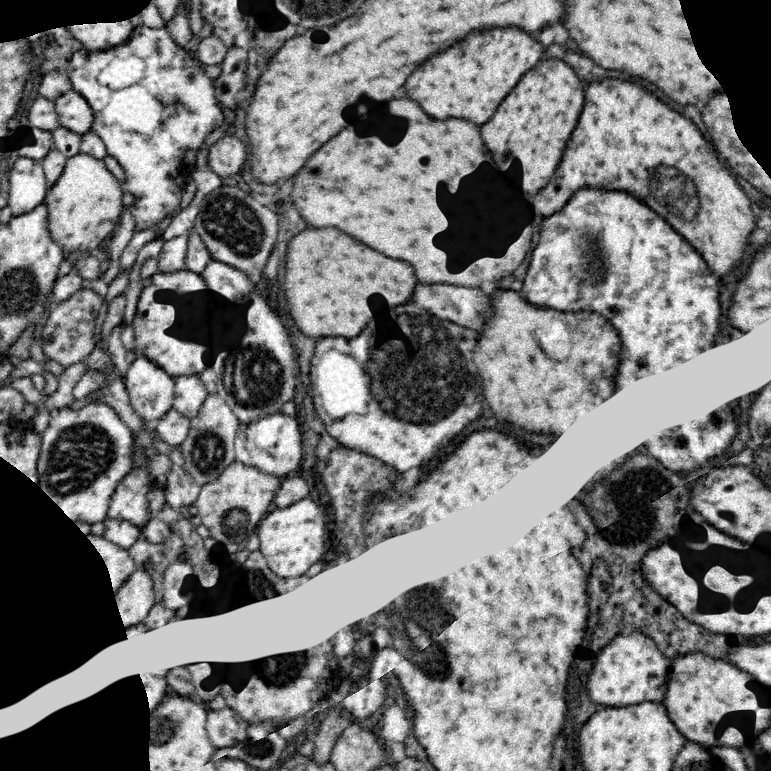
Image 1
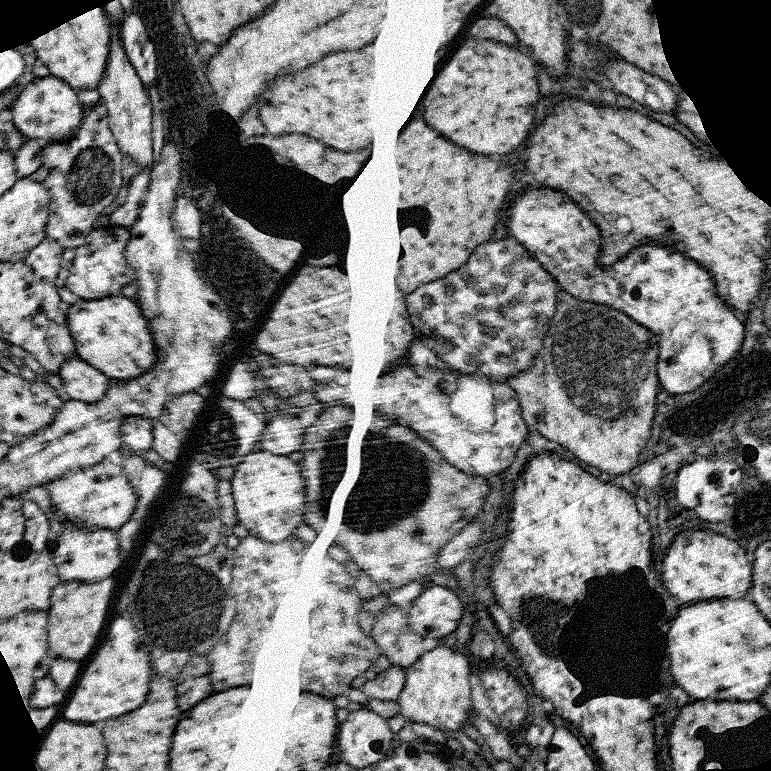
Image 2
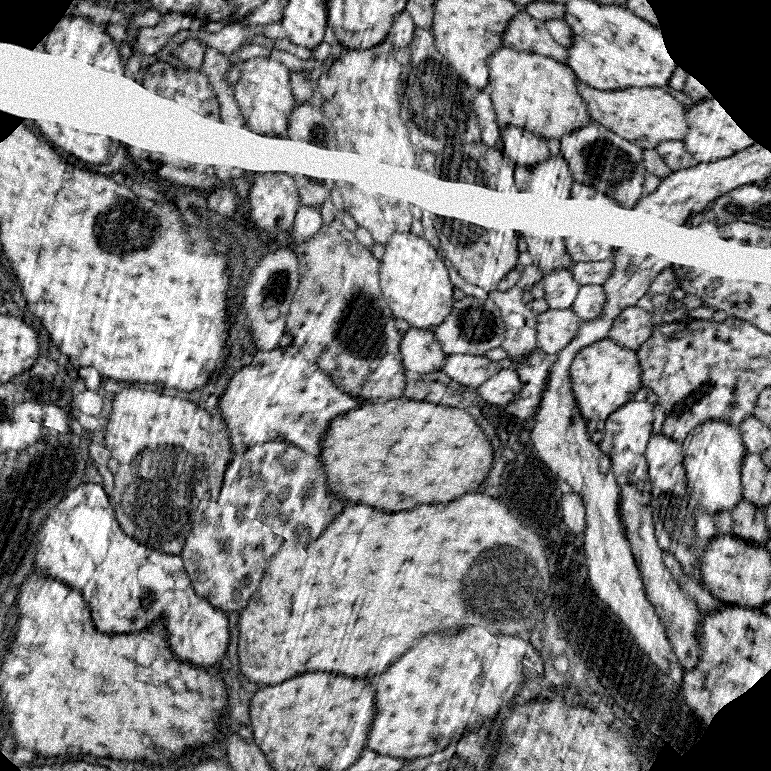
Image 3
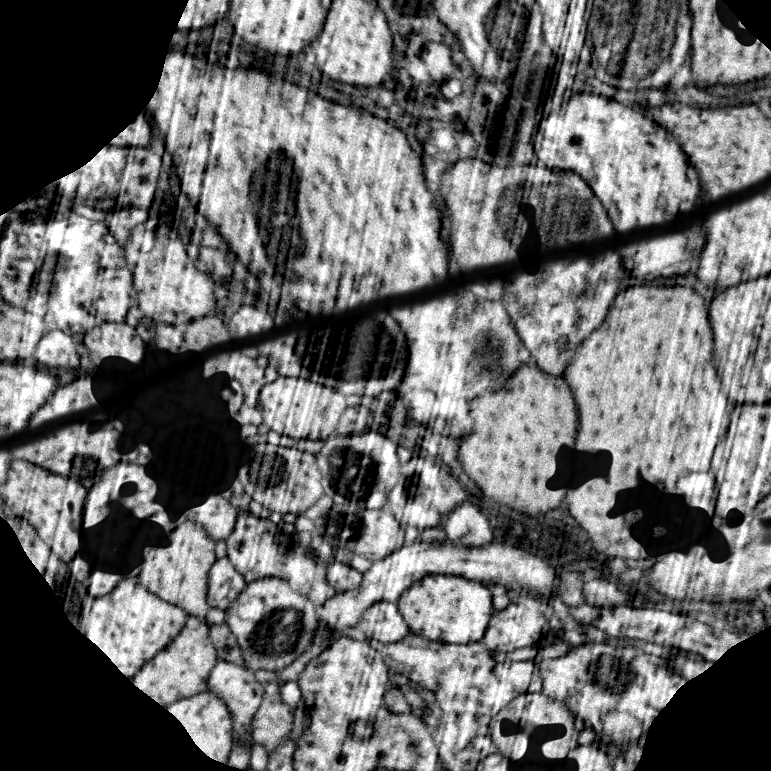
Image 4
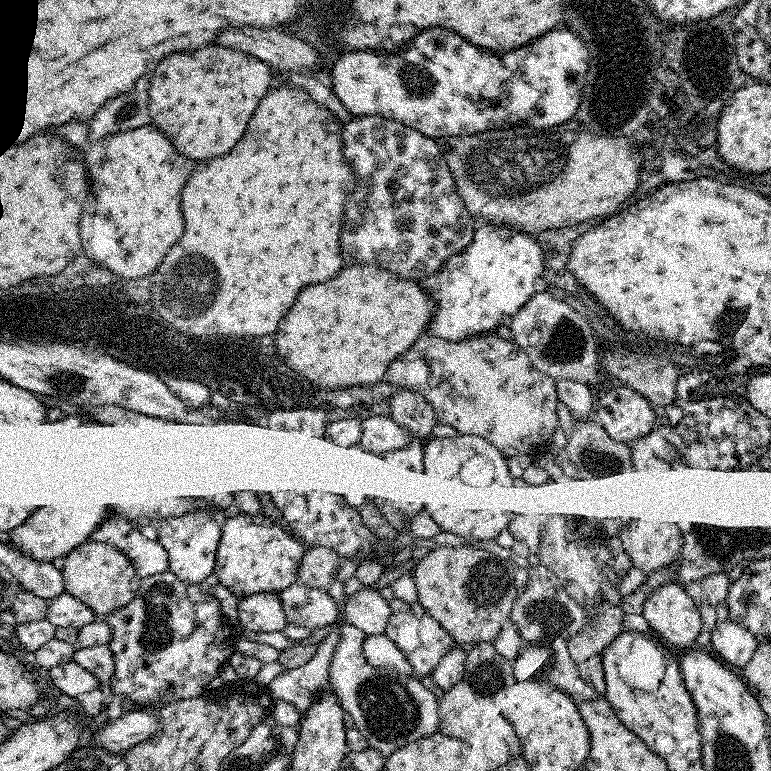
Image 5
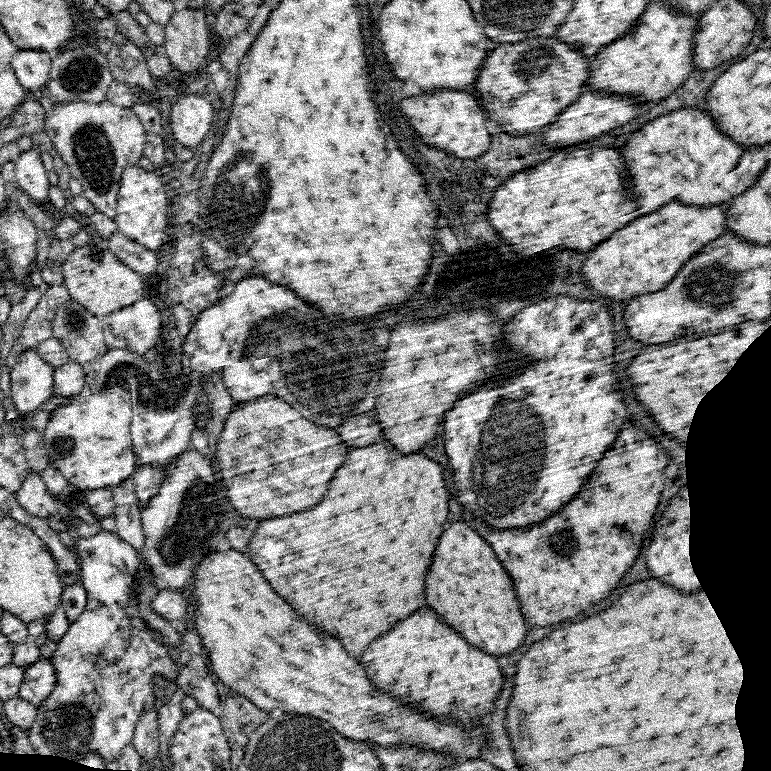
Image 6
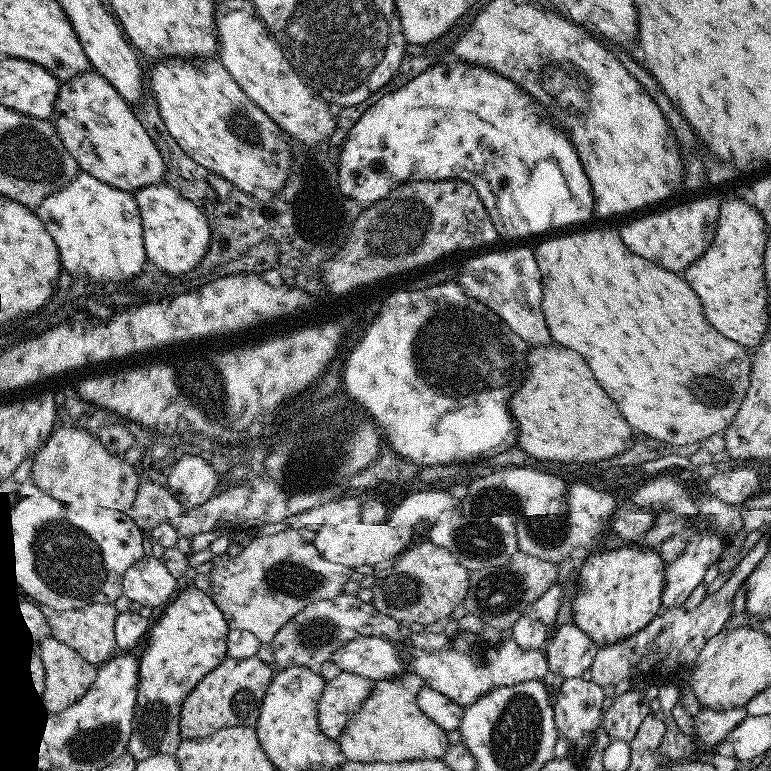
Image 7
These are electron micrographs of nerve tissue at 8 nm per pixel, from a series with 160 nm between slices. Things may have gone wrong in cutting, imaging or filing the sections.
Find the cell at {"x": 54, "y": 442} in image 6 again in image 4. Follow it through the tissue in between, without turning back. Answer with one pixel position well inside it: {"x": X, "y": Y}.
{"x": 447, "y": 609}

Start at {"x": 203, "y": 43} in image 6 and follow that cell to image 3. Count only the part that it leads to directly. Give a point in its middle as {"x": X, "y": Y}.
{"x": 315, "y": 134}

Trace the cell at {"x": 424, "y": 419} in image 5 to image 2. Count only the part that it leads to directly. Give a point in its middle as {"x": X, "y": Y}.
{"x": 280, "y": 436}

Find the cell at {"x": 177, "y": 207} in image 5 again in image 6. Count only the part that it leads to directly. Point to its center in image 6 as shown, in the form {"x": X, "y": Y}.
{"x": 419, "y": 660}

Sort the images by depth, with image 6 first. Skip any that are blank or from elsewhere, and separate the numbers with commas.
6, 1, 7, 4, 2, 3, 5

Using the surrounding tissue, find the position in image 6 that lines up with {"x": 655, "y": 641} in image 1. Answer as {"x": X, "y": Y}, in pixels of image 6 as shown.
{"x": 501, "y": 139}

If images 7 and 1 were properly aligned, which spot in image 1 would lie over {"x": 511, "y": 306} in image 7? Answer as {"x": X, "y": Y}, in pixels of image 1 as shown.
{"x": 462, "y": 319}

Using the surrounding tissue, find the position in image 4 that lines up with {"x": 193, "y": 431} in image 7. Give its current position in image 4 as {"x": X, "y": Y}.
{"x": 277, "y": 310}

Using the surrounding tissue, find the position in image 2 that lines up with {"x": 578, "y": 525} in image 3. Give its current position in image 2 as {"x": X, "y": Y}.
{"x": 193, "y": 217}

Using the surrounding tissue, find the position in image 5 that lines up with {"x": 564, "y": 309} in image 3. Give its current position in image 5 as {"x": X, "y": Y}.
{"x": 338, "y": 587}

